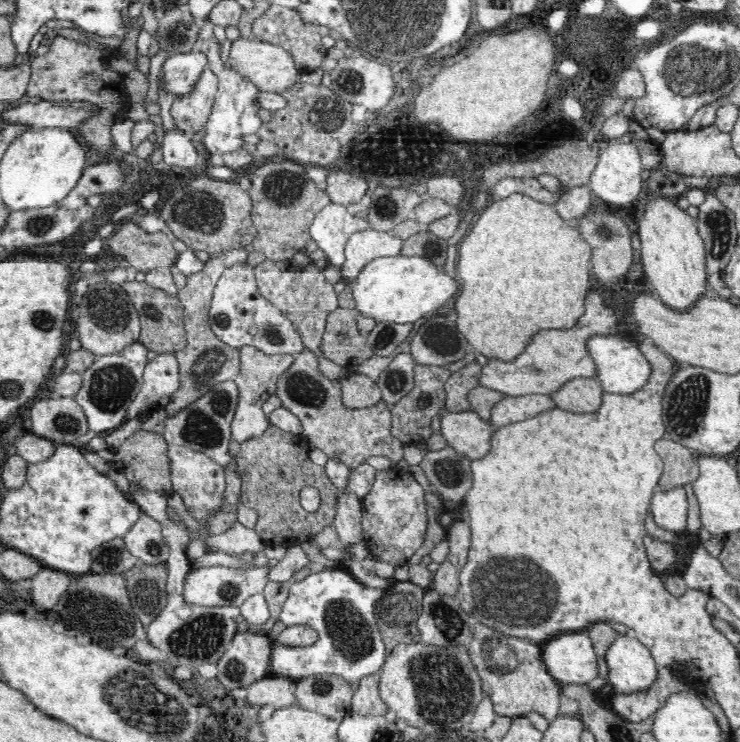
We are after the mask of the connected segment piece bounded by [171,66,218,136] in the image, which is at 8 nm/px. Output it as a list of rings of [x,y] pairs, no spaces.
[[[206,66],[192,90],[174,98],[171,116],[175,124],[189,136],[203,130],[218,90],[217,84],[216,74]]]

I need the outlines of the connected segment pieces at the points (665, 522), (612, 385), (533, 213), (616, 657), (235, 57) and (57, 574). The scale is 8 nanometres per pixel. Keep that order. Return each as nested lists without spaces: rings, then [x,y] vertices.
[[[683,487],[667,491],[655,490],[648,510],[660,528],[677,535],[686,530],[688,501]]]
[[[592,336],[586,342],[586,350],[592,358],[597,380],[612,393],[632,394],[640,390],[649,379],[650,368],[643,354],[639,352],[636,341],[627,340],[625,336]]]
[[[510,194],[508,198],[502,200],[494,200],[492,204],[488,204],[484,208],[484,212],[478,216],[478,220],[474,222],[470,234],[464,236],[464,240],[460,242],[460,250],[458,250],[458,264],[456,264],[455,282],[458,284],[458,298],[454,302],[453,308],[456,308],[457,320],[456,324],[460,333],[463,333],[465,340],[468,341],[473,351],[480,354],[488,355],[488,357],[502,357],[504,361],[511,361],[516,358],[526,346],[530,344],[531,338],[541,330],[570,330],[574,328],[577,320],[583,314],[583,306],[586,295],[590,290],[594,289],[595,279],[591,273],[590,260],[592,258],[592,250],[590,245],[582,239],[582,236],[576,230],[573,224],[564,221],[555,210],[554,206],[542,204],[538,200],[532,200],[528,196],[522,194]]]
[[[628,634],[618,635],[607,648],[604,660],[608,679],[619,694],[649,692],[658,680],[658,667],[648,647]]]
[[[243,36],[242,38],[236,39],[235,41],[231,41],[230,44],[230,50],[228,52],[228,59],[225,63],[226,67],[230,67],[233,68],[236,72],[239,72],[244,78],[248,79],[250,82],[252,82],[252,84],[254,84],[254,86],[256,86],[256,88],[258,88],[260,91],[264,90],[264,91],[268,91],[268,92],[275,92],[276,94],[281,94],[281,92],[284,89],[288,89],[291,88],[293,86],[293,84],[295,83],[294,80],[296,80],[296,78],[298,78],[297,81],[299,81],[299,72],[302,70],[302,68],[299,68],[299,66],[297,66],[297,64],[295,64],[295,62],[293,61],[293,56],[291,56],[291,54],[289,52],[286,52],[286,50],[284,50],[281,46],[272,44],[272,43],[267,43],[267,42],[262,42],[262,43],[254,43],[254,41],[250,41],[250,39],[246,39],[246,36]]]
[[[42,568],[32,578],[32,600],[44,608],[52,608],[56,604],[58,597],[67,591],[70,584],[70,576],[66,576],[66,573],[56,569]]]

